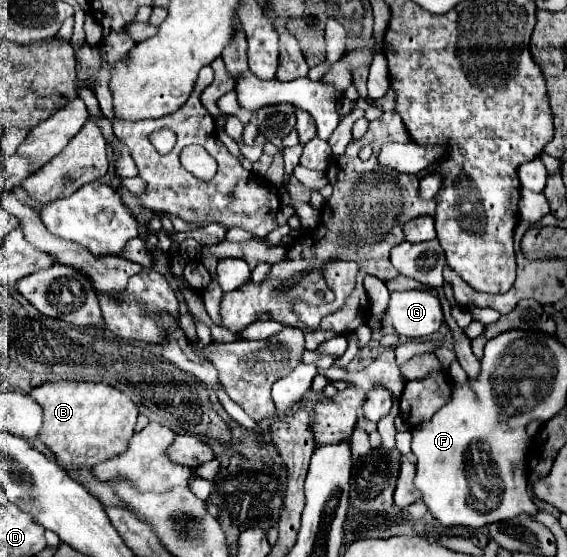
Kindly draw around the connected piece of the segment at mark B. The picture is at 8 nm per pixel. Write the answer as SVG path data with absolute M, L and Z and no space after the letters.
M55 381L29 391L29 397L43 409L41 443L65 465L97 465L107 457L125 451L129 437L135 433L137 405L121 391L105 383Z

